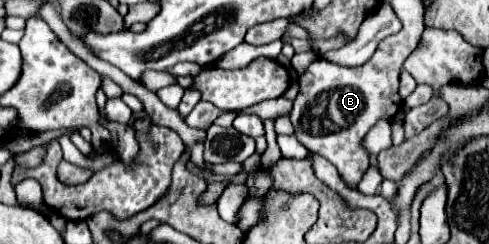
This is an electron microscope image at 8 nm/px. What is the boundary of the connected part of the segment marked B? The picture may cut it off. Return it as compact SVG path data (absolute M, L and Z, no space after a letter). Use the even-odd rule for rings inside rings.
M402 28L398 34L386 36L378 44L374 56L358 68L344 68L326 60L316 60L308 72L300 76L300 92L290 114L296 138L312 154L330 160L352 188L356 188L360 176L370 164L370 154L362 146L364 136L380 118L392 120L402 106L402 98L398 94L398 78L404 60L418 46L418 42L420 34L412 32L412 28Z

